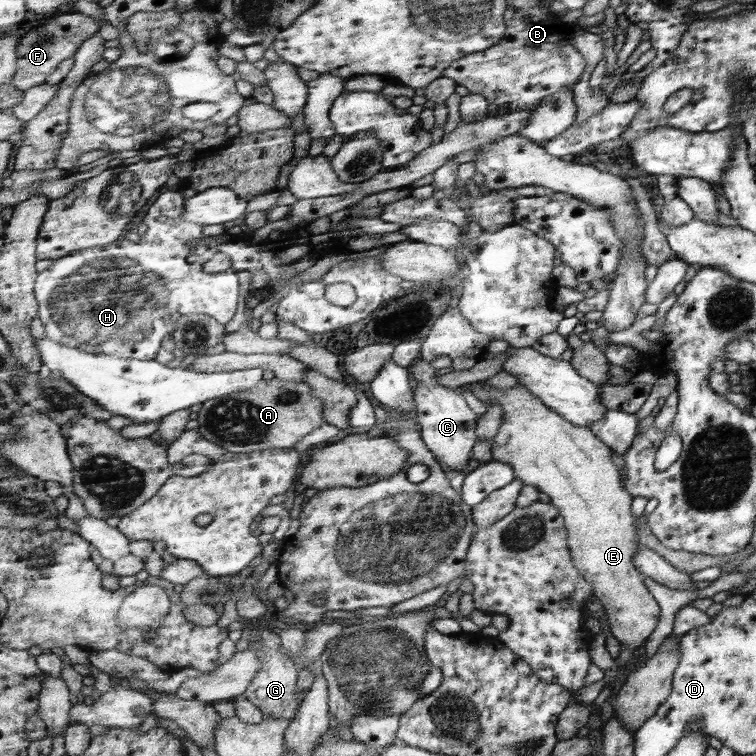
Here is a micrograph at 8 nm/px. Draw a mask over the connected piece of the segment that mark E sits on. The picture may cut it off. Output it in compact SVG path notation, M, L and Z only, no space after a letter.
M484 381L471 383L472 394L482 402L497 402L502 409L504 422L498 433L494 435L491 454L494 461L511 464L515 478L522 480L524 485L534 485L543 493L563 515L567 529L567 540L570 544L571 556L575 567L594 585L597 602L602 604L610 622L610 632L620 645L627 649L638 649L647 643L655 632L660 620L660 607L654 602L652 594L642 582L642 573L635 565L635 554L638 551L638 538L634 528L632 514L633 496L623 484L620 468L612 462L611 447L604 444L600 437L590 429L572 425L560 417L554 409L531 393L524 385L516 385L505 391L497 391Z

